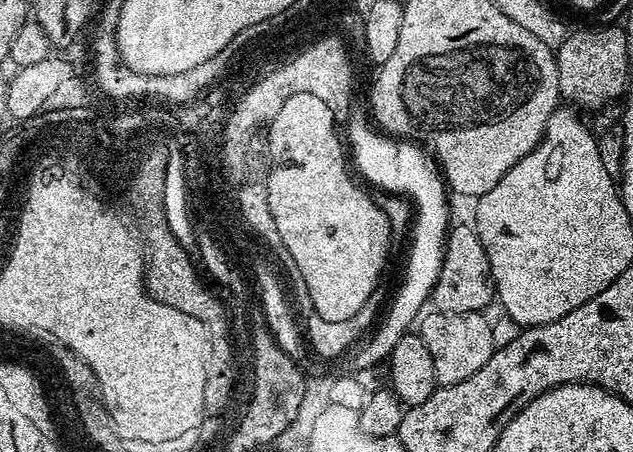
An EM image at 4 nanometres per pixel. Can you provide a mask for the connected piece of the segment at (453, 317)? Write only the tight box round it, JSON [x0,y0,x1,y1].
[419,311,493,385]

